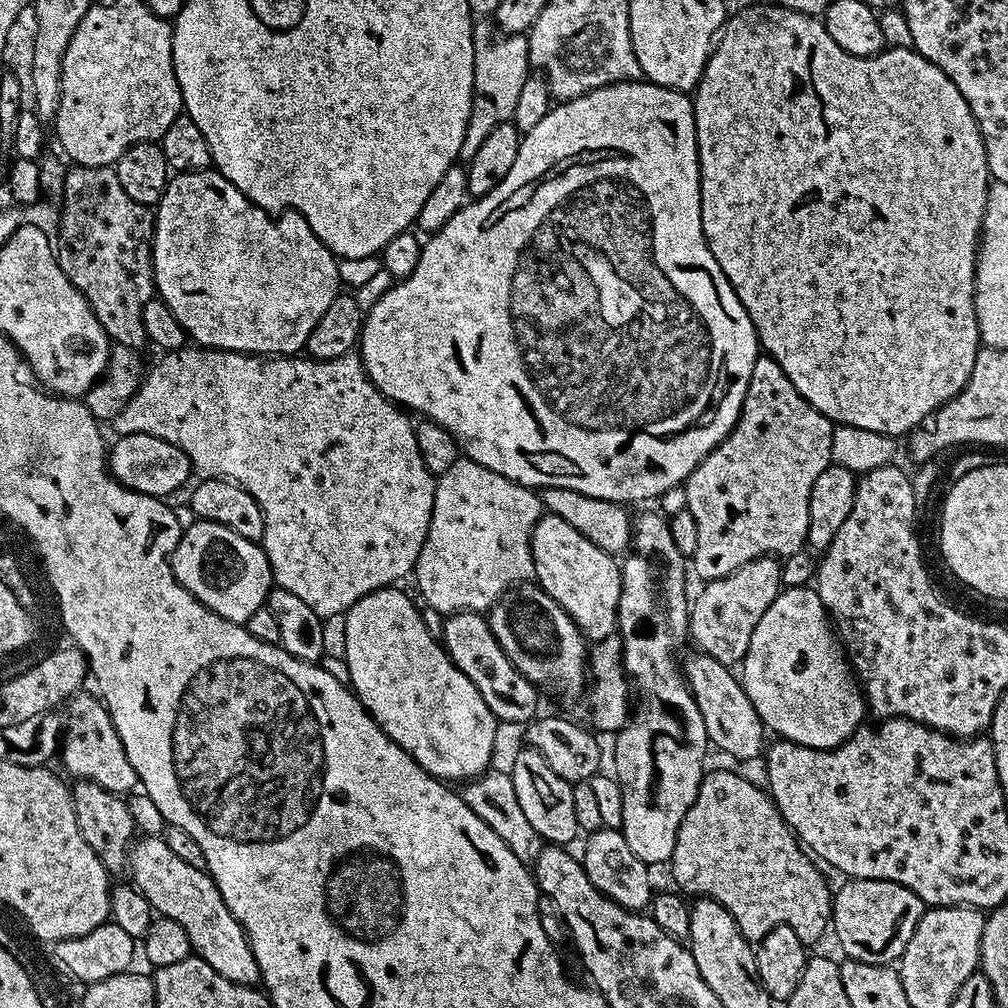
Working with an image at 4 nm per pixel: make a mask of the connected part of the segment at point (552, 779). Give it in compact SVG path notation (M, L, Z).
M527 746L512 760L510 775L514 782L514 794L518 794L518 806L522 806L522 814L526 814L526 822L534 826L541 841L561 846L571 845L571 840L578 836L580 827L578 818L574 818L574 794L572 785L567 784L550 766L538 750Z

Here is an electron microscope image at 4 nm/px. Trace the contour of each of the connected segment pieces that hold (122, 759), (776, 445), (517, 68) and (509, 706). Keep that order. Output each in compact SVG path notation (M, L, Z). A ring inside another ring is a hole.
M77 694L66 704L68 720L66 716L66 723L62 728L64 768L76 780L98 782L98 786L111 792L131 793L138 784L136 771L134 766L130 766L130 758L126 758L126 750L118 738L112 716L95 695L84 695Z
M767 354L757 355L754 370L750 374L750 386L746 386L746 398L742 402L738 422L723 442L689 474L688 479L682 485L686 490L687 512L694 514L694 523L698 526L698 550L694 550L694 554L690 557L690 568L694 576L694 571L696 571L700 582L729 576L732 572L738 571L743 564L757 560L759 556L783 558L799 552L805 547L810 526L810 490L814 490L814 481L818 478L818 474L822 474L822 470L826 470L828 465L832 463L830 442L832 441L833 427L831 420L827 420L818 410L814 410L814 406L810 406L810 402L806 402L806 398L802 398L802 394L798 394L798 390L794 390L794 382L790 382L790 378L786 378L782 366L778 366L774 357Z
M477 19L472 25L474 82L472 83L470 118L459 154L459 159L464 162L474 158L478 146L482 146L482 142L488 137L490 130L494 130L494 126L502 126L511 121L514 106L518 102L518 94L522 90L522 82L526 82L530 75L527 35L501 35L500 40L492 40L493 29L490 24L490 29L488 29L488 24L484 20L487 19Z
M479 611L453 612L444 621L442 647L452 660L452 665L478 690L482 702L496 715L497 721L524 726L537 715L536 695L538 689L506 658L502 646L494 638L487 619Z

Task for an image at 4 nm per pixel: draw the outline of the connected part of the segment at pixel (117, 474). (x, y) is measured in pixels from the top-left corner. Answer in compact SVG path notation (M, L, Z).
M130 434L119 437L115 442L108 452L108 469L112 478L124 488L166 498L192 476L192 464L185 452L165 439L150 434Z

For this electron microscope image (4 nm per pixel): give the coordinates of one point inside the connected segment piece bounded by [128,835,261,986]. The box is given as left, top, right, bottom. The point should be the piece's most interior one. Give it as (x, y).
(176, 889)

